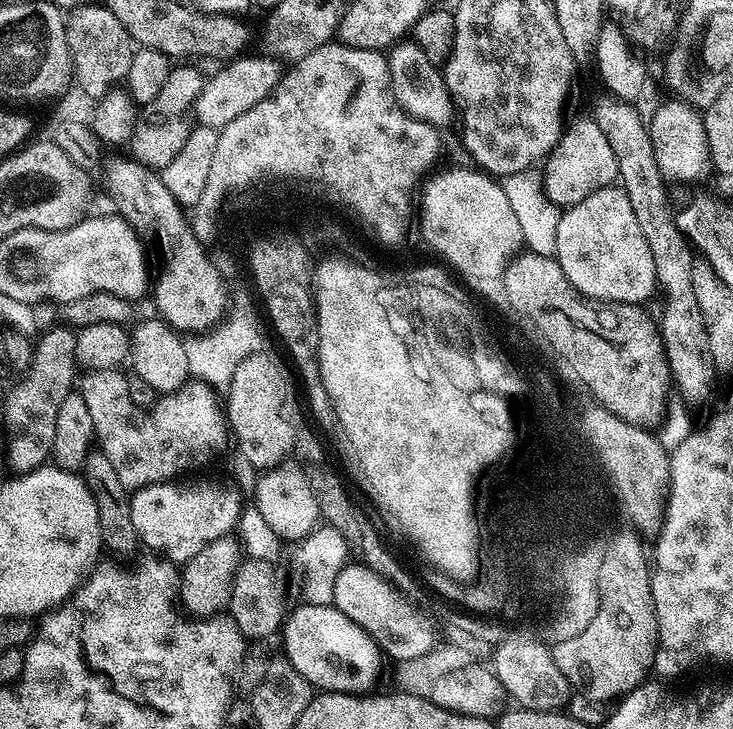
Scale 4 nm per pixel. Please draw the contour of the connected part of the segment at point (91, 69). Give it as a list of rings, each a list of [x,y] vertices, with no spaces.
[[[81,3],[80,7],[71,9],[66,16],[66,27],[68,29],[68,49],[72,52],[72,74],[75,83],[81,84],[92,98],[99,98],[111,91],[113,86],[119,85],[128,75],[128,57],[130,55],[130,40],[125,35],[123,26],[118,18],[103,3],[88,4]]]

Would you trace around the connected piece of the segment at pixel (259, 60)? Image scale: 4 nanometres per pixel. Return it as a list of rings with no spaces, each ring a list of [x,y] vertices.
[[[241,55],[235,60],[227,61],[212,77],[203,81],[200,93],[194,103],[194,116],[197,116],[206,127],[211,130],[219,130],[230,122],[234,122],[234,118],[238,118],[238,114],[246,114],[246,110],[250,110],[250,106],[258,106],[258,102],[262,102],[262,98],[266,98],[276,89],[276,83],[282,75],[282,68],[277,61],[269,58],[267,55],[260,56]]]

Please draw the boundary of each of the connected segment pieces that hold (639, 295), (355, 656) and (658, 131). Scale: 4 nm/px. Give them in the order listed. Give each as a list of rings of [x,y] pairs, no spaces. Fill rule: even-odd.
[[[619,186],[594,190],[594,194],[582,198],[582,202],[572,204],[561,211],[555,258],[562,266],[562,274],[570,278],[570,282],[583,296],[588,296],[592,300],[643,305],[644,300],[650,299],[652,292],[654,296],[658,288],[650,246],[646,246],[646,237],[638,227],[638,218],[634,218],[630,198],[626,198],[624,189]]]
[[[307,602],[301,605],[301,608],[293,607],[287,613],[282,625],[283,655],[294,666],[294,670],[298,670],[298,674],[302,674],[302,678],[306,678],[306,682],[310,682],[313,689],[320,692],[371,693],[380,676],[380,660],[382,661],[382,653],[376,640],[370,638],[370,634],[366,634],[362,626],[350,622],[350,618],[346,618],[346,614],[342,614],[337,608]]]
[[[673,100],[657,108],[650,118],[651,142],[665,183],[692,184],[712,172],[712,159],[703,115],[687,101]]]

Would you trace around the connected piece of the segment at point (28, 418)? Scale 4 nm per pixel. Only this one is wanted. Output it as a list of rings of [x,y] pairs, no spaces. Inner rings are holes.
[[[71,327],[52,328],[35,341],[30,366],[4,400],[4,432],[8,435],[8,464],[16,474],[33,472],[49,463],[54,446],[54,422],[62,402],[78,380],[76,332]]]

